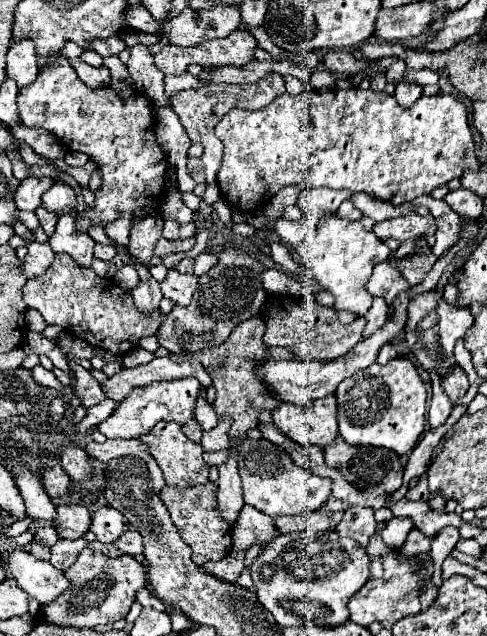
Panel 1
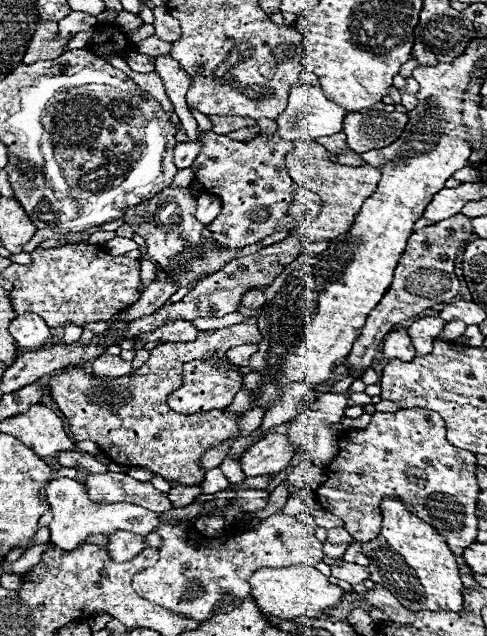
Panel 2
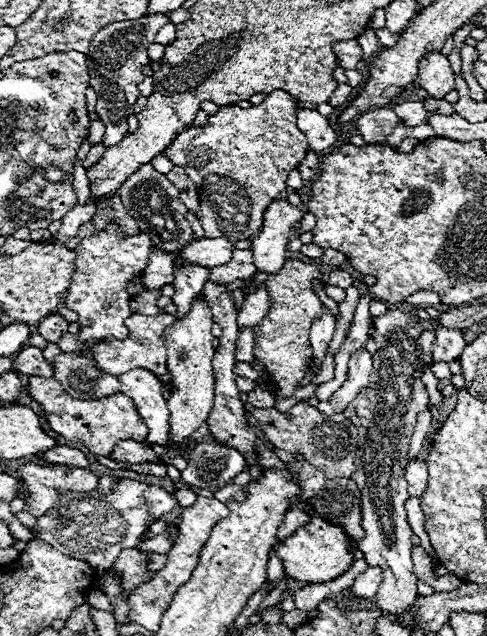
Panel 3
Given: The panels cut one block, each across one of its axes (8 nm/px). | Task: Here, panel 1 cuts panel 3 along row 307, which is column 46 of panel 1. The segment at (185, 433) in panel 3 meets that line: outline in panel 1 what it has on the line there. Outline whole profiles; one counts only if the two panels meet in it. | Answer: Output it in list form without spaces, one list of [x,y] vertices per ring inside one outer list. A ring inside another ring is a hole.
[[[56,182],[50,190],[44,192],[42,196],[42,206],[52,212],[52,214],[60,214],[62,210],[76,210],[78,206],[78,198],[76,198],[76,190],[70,184],[62,184]]]

